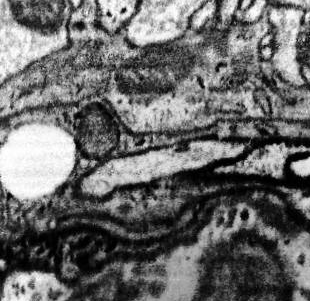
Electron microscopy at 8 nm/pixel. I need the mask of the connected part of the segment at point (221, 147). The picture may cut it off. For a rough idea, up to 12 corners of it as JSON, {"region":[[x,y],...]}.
{"region":[[202,137],[102,161],[84,197],[206,171],[248,151],[248,139]]}

